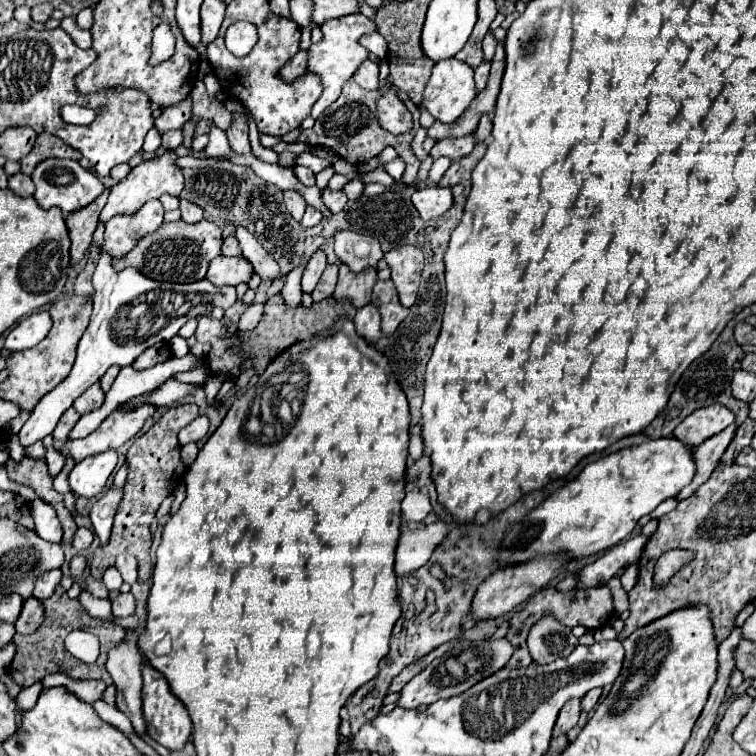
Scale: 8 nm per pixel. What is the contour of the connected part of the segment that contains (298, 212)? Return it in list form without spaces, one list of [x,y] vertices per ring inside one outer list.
[[[286,190],[286,192],[284,192],[284,202],[286,202],[286,208],[288,208],[288,212],[292,214],[292,218],[302,220],[304,208],[306,208],[306,202],[304,202],[302,194],[296,192],[296,190]]]

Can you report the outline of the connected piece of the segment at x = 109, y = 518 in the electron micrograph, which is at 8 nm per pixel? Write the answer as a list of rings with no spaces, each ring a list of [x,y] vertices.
[[[110,488],[90,510],[90,520],[94,524],[94,532],[100,538],[100,544],[104,546],[110,538],[112,522],[118,510],[118,504],[122,502],[122,488]]]

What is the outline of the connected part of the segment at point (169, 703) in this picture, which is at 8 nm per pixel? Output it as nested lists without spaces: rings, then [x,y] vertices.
[[[152,666],[142,668],[142,678],[144,678],[142,712],[146,720],[146,734],[168,750],[182,750],[192,734],[192,722],[188,718],[188,712],[184,710],[184,704],[170,692],[166,678],[160,676],[160,672],[154,670]]]

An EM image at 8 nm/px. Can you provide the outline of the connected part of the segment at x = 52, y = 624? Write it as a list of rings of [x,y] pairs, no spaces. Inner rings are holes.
[[[58,584],[56,586],[56,592],[46,598],[42,602],[44,606],[44,622],[42,626],[32,632],[30,636],[22,636],[22,634],[16,634],[14,636],[14,642],[18,646],[18,652],[16,652],[16,662],[12,660],[10,664],[10,674],[14,674],[14,682],[20,684],[22,688],[26,686],[32,686],[34,682],[40,682],[46,674],[52,674],[52,672],[64,672],[68,674],[72,680],[104,680],[106,684],[112,684],[112,678],[108,676],[106,668],[104,668],[104,658],[108,654],[108,650],[112,646],[116,646],[116,642],[122,642],[124,636],[126,636],[126,630],[120,628],[118,624],[114,622],[108,622],[108,620],[98,620],[98,618],[92,618],[78,600],[70,600],[66,590]],[[72,630],[86,630],[86,632],[92,632],[100,638],[100,656],[96,662],[92,664],[84,664],[80,660],[76,660],[66,648],[64,648],[64,638],[72,632]]]

